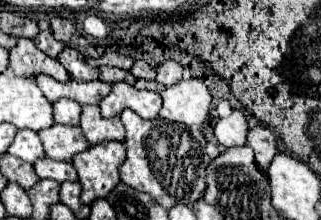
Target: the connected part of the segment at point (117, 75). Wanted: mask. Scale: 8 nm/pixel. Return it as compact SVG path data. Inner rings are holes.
M104 66L104 68L100 68L100 70L102 70L102 72L100 72L100 80L108 82L108 84L112 84L112 82L128 82L128 84L134 84L134 82L136 82L136 78L134 78L130 72L122 70L122 68Z

